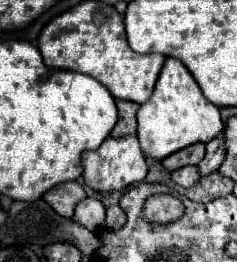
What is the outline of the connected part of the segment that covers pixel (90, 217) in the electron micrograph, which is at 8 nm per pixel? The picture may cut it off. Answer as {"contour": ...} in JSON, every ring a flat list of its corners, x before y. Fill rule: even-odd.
{"contour":[[87,197,77,205,73,219,91,231,99,231,105,225,105,207,99,199]]}

